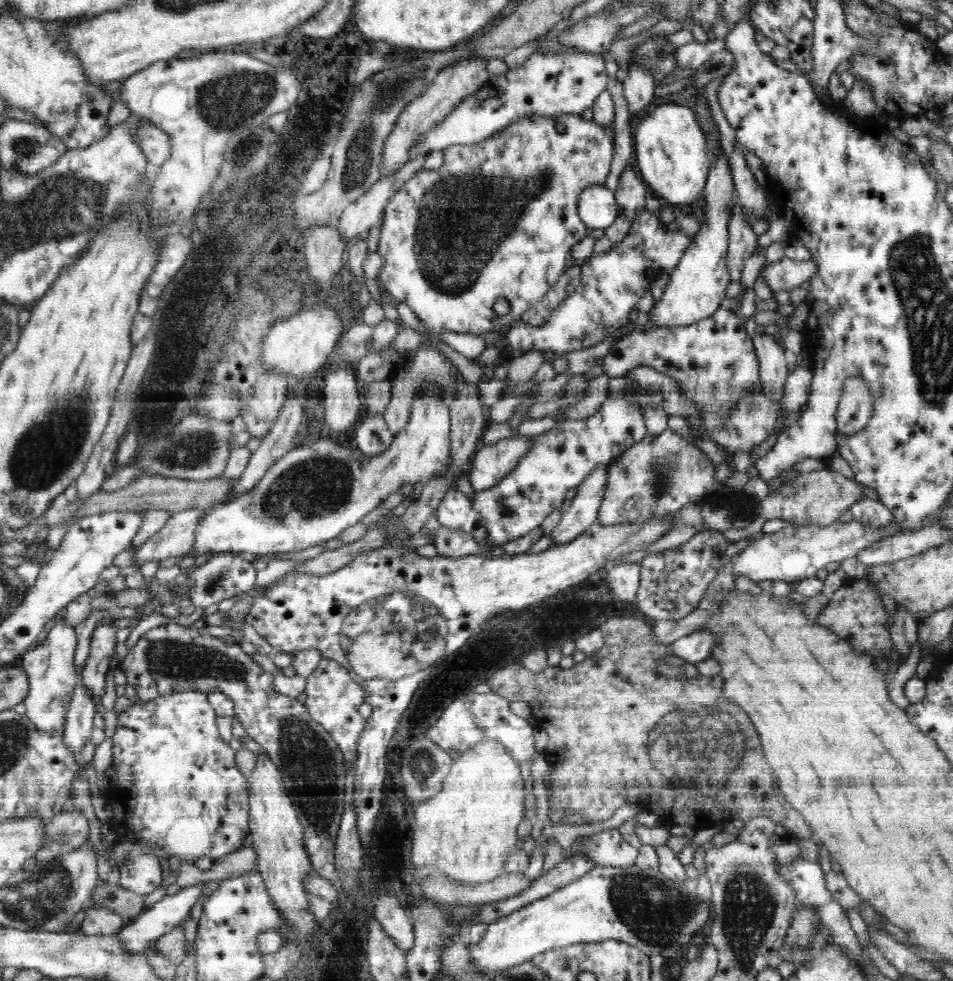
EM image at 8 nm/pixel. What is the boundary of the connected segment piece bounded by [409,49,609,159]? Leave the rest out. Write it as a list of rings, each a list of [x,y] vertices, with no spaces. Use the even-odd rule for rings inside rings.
[[[534,51],[528,60],[516,68],[508,67],[502,76],[489,76],[482,88],[461,100],[431,131],[424,133],[409,152],[409,158],[432,150],[444,150],[447,146],[480,142],[491,134],[506,128],[524,116],[555,117],[559,114],[582,114],[596,98],[608,90],[609,76],[604,57],[588,51]]]

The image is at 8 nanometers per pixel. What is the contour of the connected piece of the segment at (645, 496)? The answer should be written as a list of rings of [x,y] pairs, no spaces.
[[[670,428],[658,435],[648,433],[641,442],[628,448],[620,457],[616,464],[612,463],[608,468],[608,485],[597,516],[598,523],[602,525],[636,521],[643,523],[652,515],[677,524],[679,510],[690,503],[702,508],[714,502],[714,505],[735,510],[735,518],[740,520],[756,518],[753,503],[745,501],[744,490],[726,486],[726,480],[717,481],[714,474],[716,467],[710,456]]]

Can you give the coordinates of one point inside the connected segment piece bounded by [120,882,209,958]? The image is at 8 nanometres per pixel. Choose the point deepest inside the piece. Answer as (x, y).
(148, 928)

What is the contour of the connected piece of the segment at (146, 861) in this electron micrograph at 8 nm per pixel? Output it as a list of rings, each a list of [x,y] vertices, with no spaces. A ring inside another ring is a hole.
[[[142,854],[119,867],[119,884],[132,892],[147,896],[162,884],[165,863],[155,854]]]

